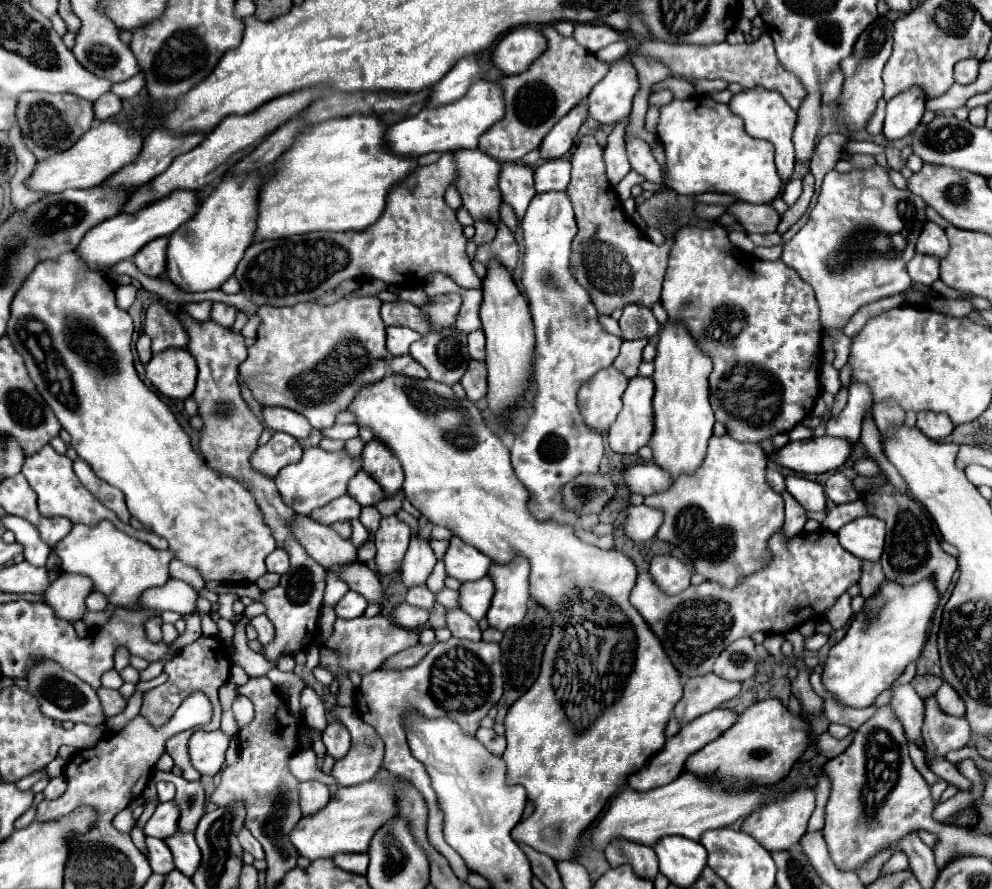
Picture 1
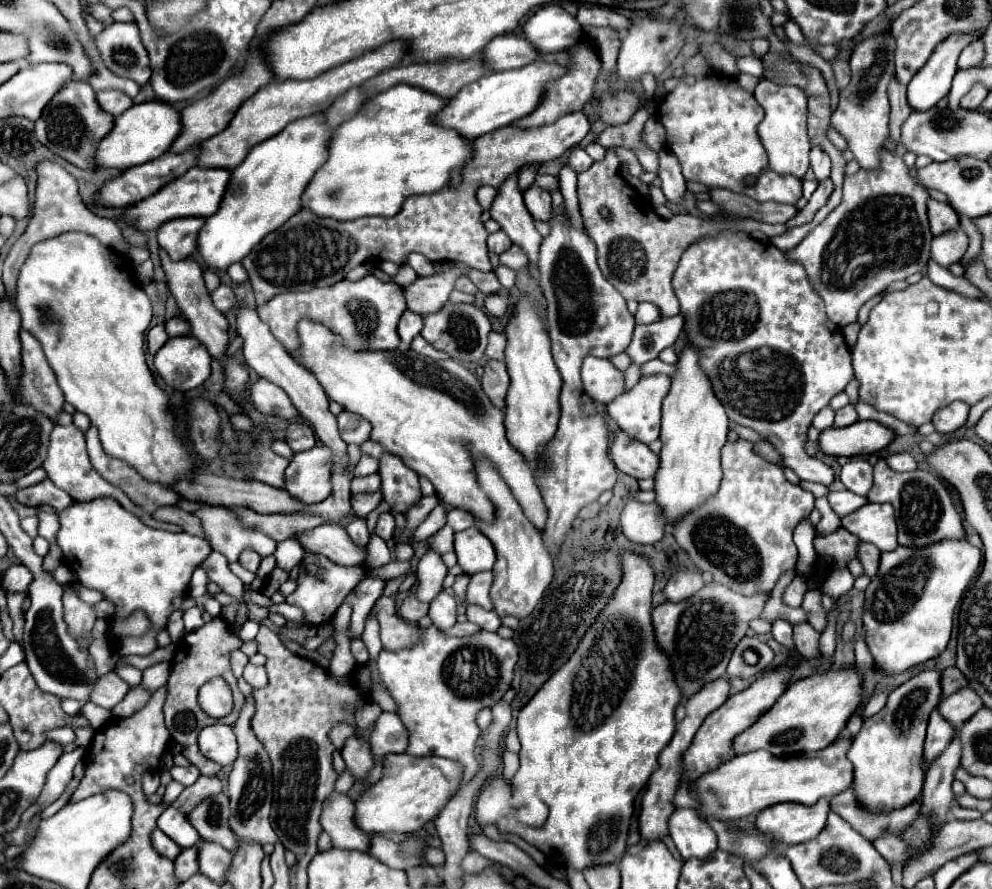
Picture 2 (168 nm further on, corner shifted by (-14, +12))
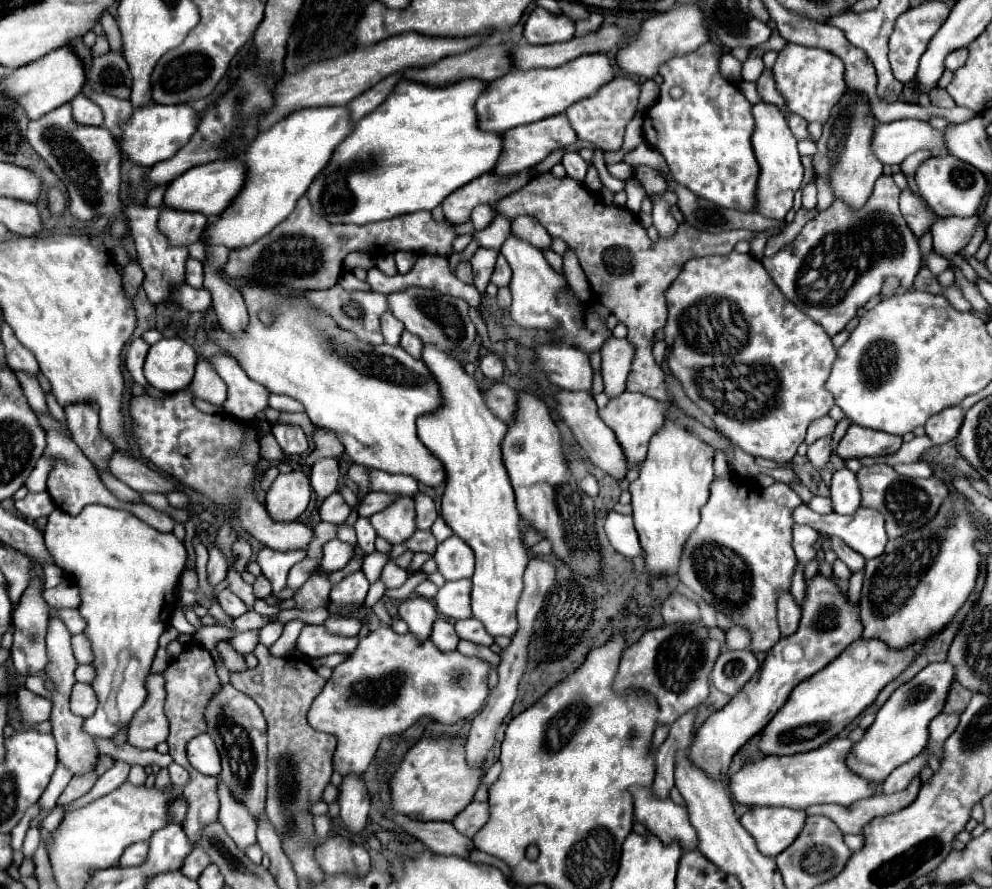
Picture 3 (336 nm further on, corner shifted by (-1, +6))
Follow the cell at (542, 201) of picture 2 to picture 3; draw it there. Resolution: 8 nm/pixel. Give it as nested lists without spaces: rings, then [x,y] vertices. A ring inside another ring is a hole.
[[[517,217],[513,223],[511,223],[511,231],[517,239],[521,241],[527,241],[531,243],[533,247],[545,251],[545,249],[551,249],[551,235],[545,231],[545,227],[537,221],[537,219],[531,219],[531,217]]]

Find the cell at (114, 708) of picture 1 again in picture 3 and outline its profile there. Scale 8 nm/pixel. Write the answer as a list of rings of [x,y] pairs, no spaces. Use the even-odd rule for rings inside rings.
[[[75,683],[71,693],[71,711],[79,717],[91,717],[97,709],[97,695],[93,695],[93,689],[89,683]]]

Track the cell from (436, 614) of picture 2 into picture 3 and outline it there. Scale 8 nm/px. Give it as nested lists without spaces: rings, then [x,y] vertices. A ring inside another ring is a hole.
[[[437,619],[433,625],[433,633],[431,633],[431,641],[435,643],[437,649],[441,651],[455,651],[459,645],[459,635],[455,633],[455,627],[449,621]]]

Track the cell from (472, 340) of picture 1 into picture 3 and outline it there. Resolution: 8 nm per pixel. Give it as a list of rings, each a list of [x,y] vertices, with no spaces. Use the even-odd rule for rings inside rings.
[[[487,355],[487,357],[483,357],[481,359],[481,371],[483,371],[483,375],[489,379],[489,381],[501,381],[501,377],[503,377],[503,371],[505,371],[505,367],[503,367],[503,361],[497,357],[497,355]]]

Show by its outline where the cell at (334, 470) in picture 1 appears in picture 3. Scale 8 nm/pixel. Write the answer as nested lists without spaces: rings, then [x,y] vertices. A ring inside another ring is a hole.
[[[303,471],[281,473],[265,497],[265,509],[273,521],[295,521],[311,501],[309,477]]]

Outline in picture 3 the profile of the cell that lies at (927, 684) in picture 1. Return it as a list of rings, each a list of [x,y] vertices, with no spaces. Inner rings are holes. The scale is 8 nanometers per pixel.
[[[953,683],[953,687],[951,687],[951,693],[949,693],[949,699],[947,699],[947,703],[945,703],[945,713],[961,713],[965,707],[967,707],[967,703],[971,701],[971,691],[969,689],[965,689],[965,687],[961,687],[959,683]]]

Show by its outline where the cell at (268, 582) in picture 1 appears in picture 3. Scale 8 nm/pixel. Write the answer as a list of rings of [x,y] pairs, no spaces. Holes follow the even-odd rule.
[[[259,575],[259,577],[255,579],[255,583],[253,583],[253,593],[255,593],[255,597],[259,597],[259,599],[265,599],[265,597],[271,595],[271,585],[269,585],[269,581],[267,581],[263,575]]]

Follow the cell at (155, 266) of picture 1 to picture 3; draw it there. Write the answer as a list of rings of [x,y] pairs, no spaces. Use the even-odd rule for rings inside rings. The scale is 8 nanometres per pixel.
[[[163,207],[159,215],[159,229],[175,245],[191,245],[199,241],[199,235],[207,223],[207,217],[197,211],[177,211]]]

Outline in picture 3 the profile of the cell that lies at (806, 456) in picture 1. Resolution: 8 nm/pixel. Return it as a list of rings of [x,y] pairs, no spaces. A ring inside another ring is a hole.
[[[849,425],[845,437],[837,447],[837,455],[841,459],[859,459],[859,457],[875,457],[897,453],[903,439],[899,435],[871,431],[861,425]]]

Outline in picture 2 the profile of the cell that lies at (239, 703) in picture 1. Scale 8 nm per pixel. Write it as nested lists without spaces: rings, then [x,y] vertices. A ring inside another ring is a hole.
[[[250,663],[244,669],[244,679],[252,689],[262,689],[262,687],[266,687],[266,681],[268,681],[264,667],[254,667]]]

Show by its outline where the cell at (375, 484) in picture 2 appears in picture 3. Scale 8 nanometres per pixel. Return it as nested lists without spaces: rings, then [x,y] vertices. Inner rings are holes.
[[[339,493],[329,495],[319,507],[319,517],[321,521],[327,521],[327,523],[343,523],[349,517],[349,513],[351,513],[351,507],[343,501]]]

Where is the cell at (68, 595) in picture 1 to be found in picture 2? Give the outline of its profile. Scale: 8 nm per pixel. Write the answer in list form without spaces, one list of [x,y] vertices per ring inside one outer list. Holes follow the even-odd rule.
[[[70,583],[62,585],[62,589],[64,589],[64,595],[62,595],[64,619],[66,619],[68,627],[70,627],[70,633],[72,633],[72,635],[76,637],[76,641],[80,643],[80,647],[86,649],[88,643],[82,641],[80,637],[94,627],[96,611],[94,611],[94,607],[92,607],[90,603],[84,603],[84,601],[78,597],[76,589],[74,589]]]

